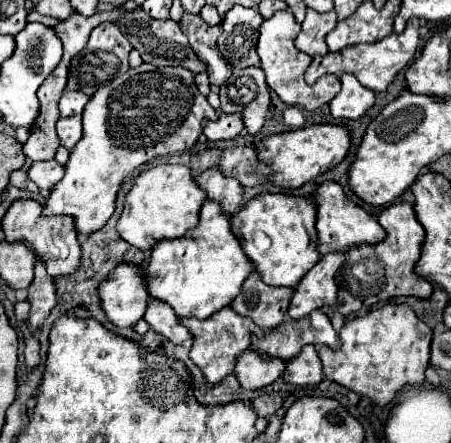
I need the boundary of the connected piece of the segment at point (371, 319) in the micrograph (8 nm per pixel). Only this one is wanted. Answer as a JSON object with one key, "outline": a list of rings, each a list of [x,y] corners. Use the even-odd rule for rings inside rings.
{"outline":[[[382,305],[364,317],[356,317],[344,323],[340,329],[340,349],[318,347],[318,357],[324,367],[324,375],[368,397],[372,403],[384,407],[404,385],[424,383],[424,371],[430,363],[432,329],[420,321],[408,305]]]}

